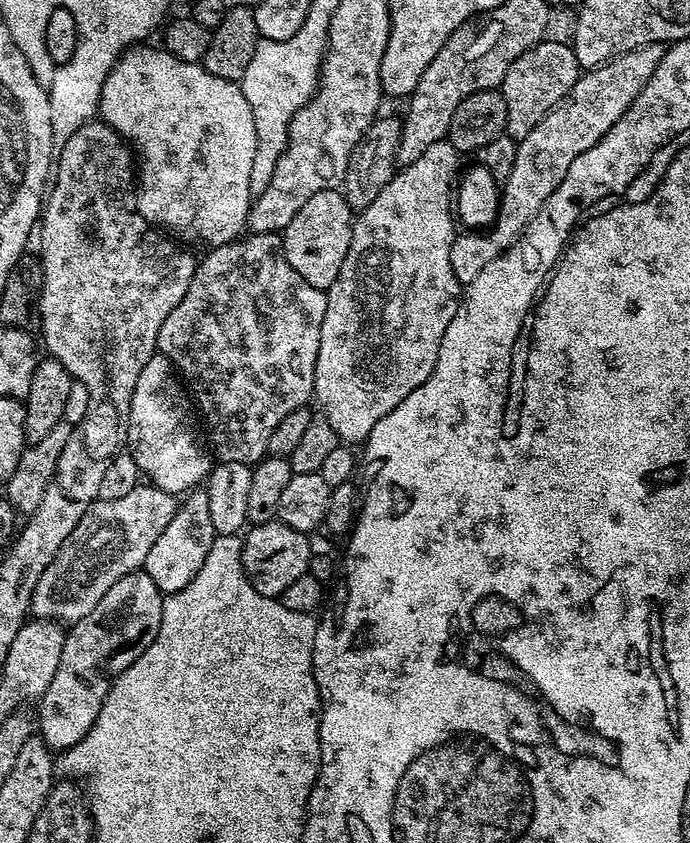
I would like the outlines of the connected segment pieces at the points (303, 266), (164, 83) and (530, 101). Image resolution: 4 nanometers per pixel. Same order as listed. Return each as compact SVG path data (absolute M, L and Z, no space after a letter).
M327 188L314 198L309 198L302 205L302 210L290 218L290 222L284 227L282 239L284 242L284 253L302 274L306 282L315 288L327 289L338 278L338 270L342 270L342 262L346 262L346 250L350 250L350 238L352 237L352 226L354 223L354 210L346 202L343 191L335 188Z
M148 46L129 48L120 57L119 62L113 66L102 86L102 98L98 113L99 119L110 125L124 139L124 143L131 147L135 159L138 161L136 210L142 214L145 222L171 234L177 241L183 242L185 245L201 244L204 250L211 250L220 248L223 244L230 244L245 231L248 212L254 201L254 194L250 190L250 169L254 167L256 131L254 130L254 114L250 110L250 102L246 102L246 94L237 81L218 78L218 74L210 74L210 70L206 70L203 63L182 62L182 58L174 58L167 50L161 50L159 47L157 47L158 49L144 47Z
M545 38L535 44L526 54L514 58L510 70L506 70L506 78L500 83L498 91L506 98L506 132L516 141L526 138L542 118L578 82L582 69L574 54L571 43Z

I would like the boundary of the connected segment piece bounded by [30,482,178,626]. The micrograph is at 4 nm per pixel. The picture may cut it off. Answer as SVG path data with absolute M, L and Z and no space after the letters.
M148 482L137 484L136 488L123 498L97 500L90 506L90 510L86 510L86 514L82 514L78 526L70 530L70 538L62 542L54 562L46 566L46 574L38 578L38 586L34 586L32 595L31 615L37 620L54 620L68 626L86 618L86 614L90 614L90 610L94 610L98 602L102 602L102 594L106 594L106 590L110 590L110 586L114 586L118 578L143 569L146 554L150 554L150 546L154 546L154 542L158 542L162 535L162 530L170 526L170 518L174 518L177 507L178 500L173 493L153 488Z

